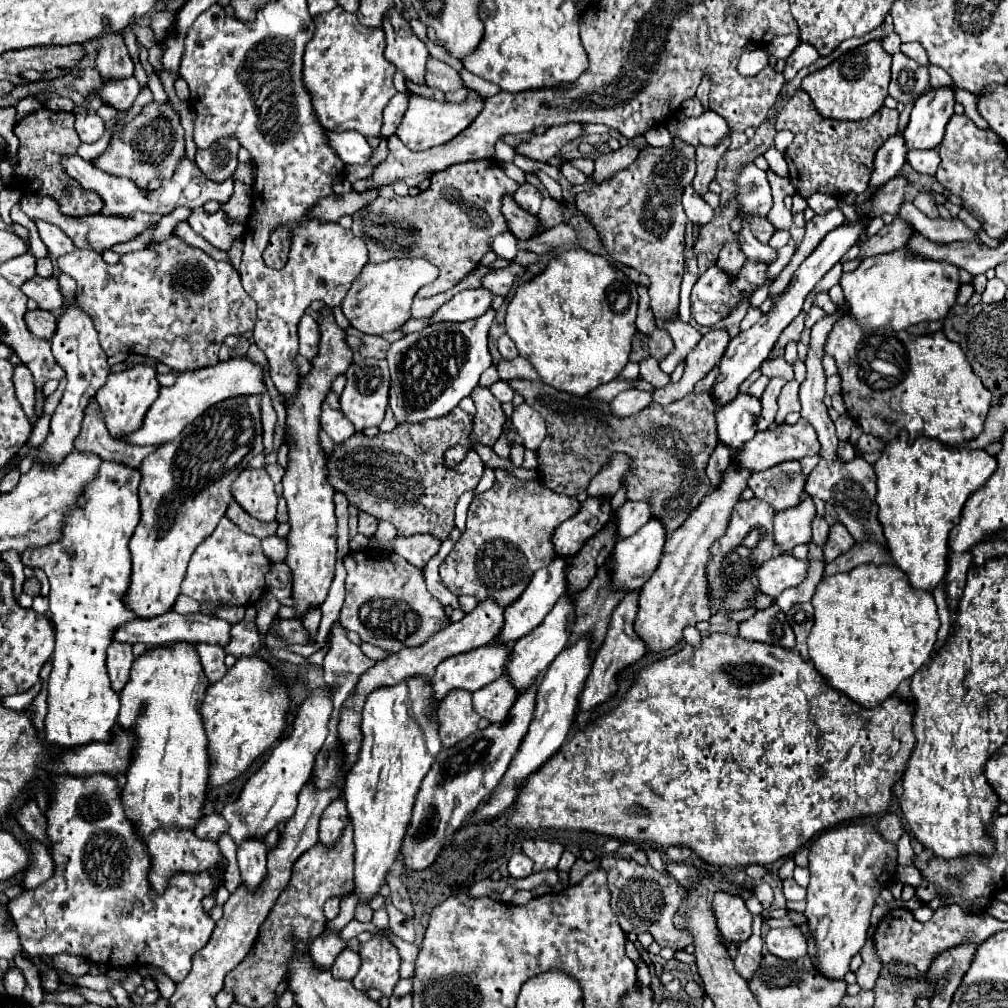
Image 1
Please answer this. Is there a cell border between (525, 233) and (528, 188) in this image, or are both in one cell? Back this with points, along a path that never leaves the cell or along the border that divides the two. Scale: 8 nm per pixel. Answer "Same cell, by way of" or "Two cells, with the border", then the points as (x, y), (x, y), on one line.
Two cells, with the border (513, 194), (516, 203), (524, 211), (527, 211), (530, 215), (537, 216)

